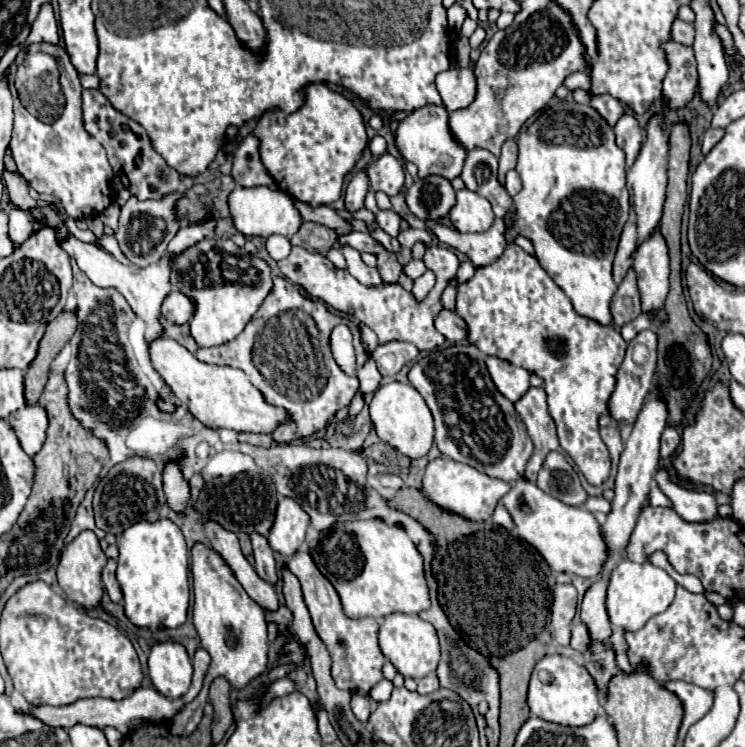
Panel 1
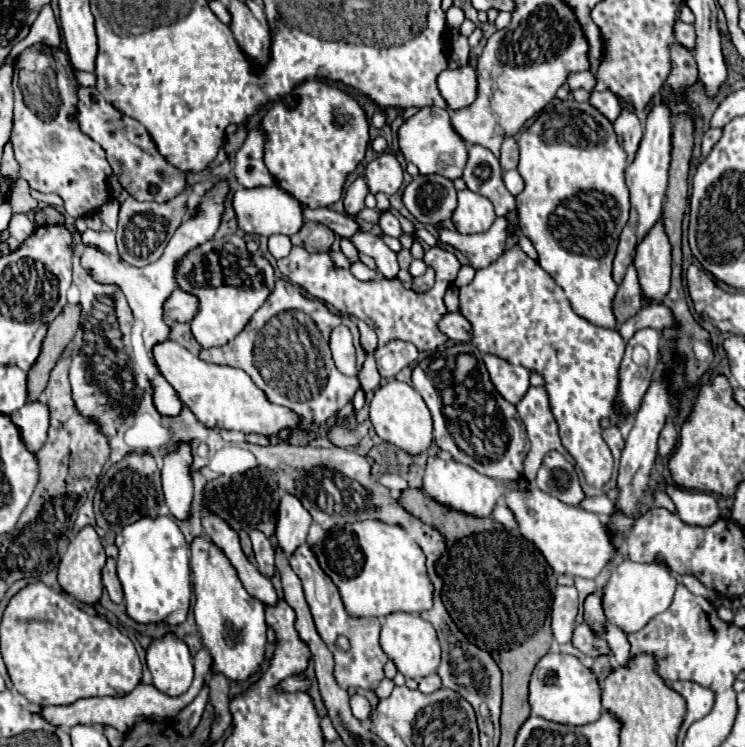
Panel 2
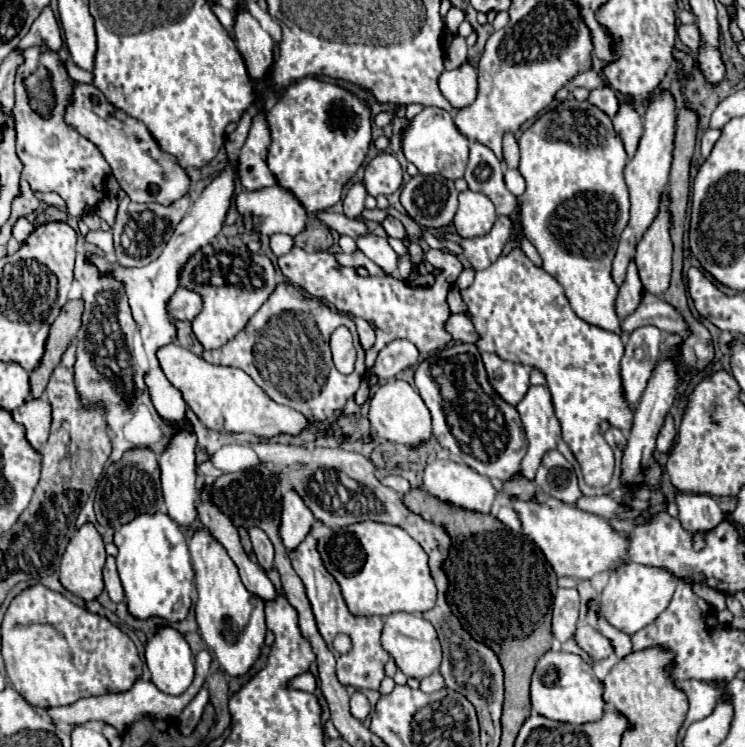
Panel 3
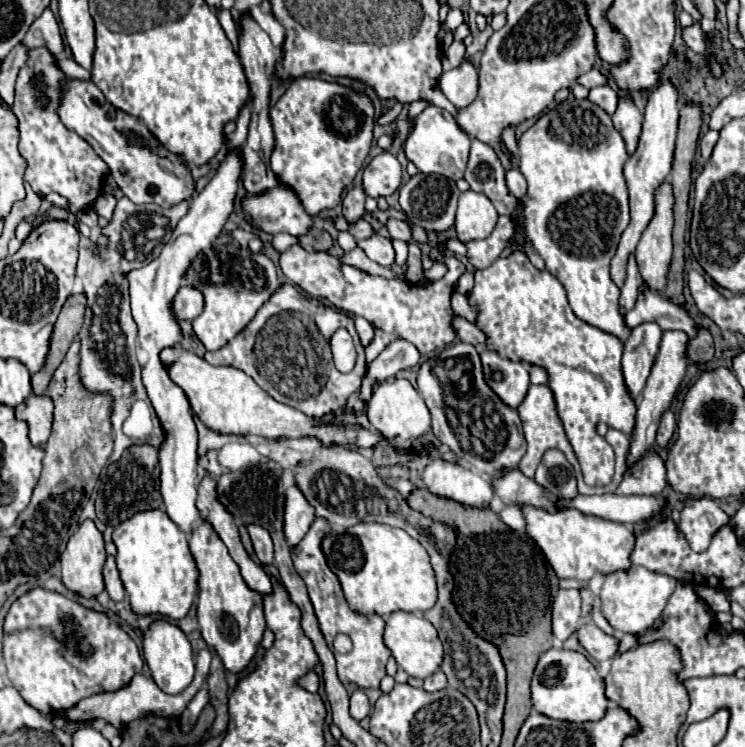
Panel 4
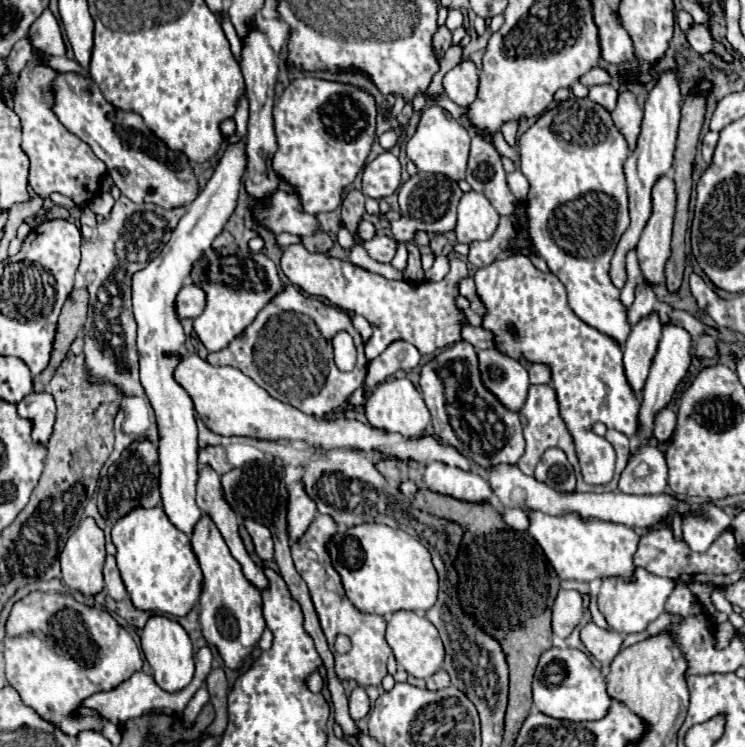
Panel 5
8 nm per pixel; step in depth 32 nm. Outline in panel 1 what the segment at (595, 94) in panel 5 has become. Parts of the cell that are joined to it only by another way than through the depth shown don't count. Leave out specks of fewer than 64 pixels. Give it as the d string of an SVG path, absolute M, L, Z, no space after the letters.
M594 96L592 102L590 102L590 106L594 110L598 110L598 114L608 122L610 128L614 128L616 122L624 114L624 106L616 98L612 98L612 96Z

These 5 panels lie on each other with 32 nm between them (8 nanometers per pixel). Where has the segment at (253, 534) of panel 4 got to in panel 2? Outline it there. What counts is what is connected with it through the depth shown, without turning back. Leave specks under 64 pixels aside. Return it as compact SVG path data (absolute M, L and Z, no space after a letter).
M252 530L250 540L252 540L252 546L254 546L256 566L258 566L260 574L264 574L266 578L274 578L274 572L276 572L276 568L274 568L274 548L272 548L268 536Z

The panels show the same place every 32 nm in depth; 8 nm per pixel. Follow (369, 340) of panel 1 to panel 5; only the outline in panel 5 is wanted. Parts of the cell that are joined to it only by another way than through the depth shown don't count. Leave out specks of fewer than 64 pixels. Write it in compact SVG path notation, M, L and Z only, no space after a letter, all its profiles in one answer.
M352 316L352 324L354 324L354 328L360 332L362 340L368 342L370 336L372 336L372 326L368 324L368 320L364 320L362 316Z

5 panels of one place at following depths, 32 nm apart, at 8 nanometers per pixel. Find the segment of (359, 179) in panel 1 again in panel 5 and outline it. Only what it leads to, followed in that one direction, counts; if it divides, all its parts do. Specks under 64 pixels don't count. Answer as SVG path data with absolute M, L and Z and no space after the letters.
M350 190L342 202L342 222L354 234L362 216L364 216L364 194L362 190Z

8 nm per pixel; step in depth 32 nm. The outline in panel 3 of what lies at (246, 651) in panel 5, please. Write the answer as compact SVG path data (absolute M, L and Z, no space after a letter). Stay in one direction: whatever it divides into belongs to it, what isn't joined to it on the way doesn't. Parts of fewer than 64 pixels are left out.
M198 530L190 538L188 548L192 554L192 568L196 576L196 622L200 634L208 650L218 660L220 670L224 670L230 676L244 676L254 668L262 654L266 636L264 602L244 588L236 572L236 566L232 564L224 548L220 548L220 544L216 544L216 540L212 540L212 536L208 536L206 530Z

